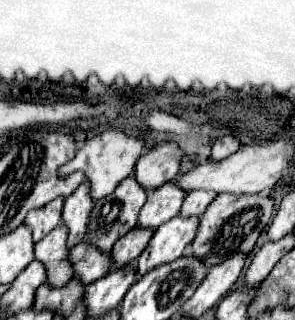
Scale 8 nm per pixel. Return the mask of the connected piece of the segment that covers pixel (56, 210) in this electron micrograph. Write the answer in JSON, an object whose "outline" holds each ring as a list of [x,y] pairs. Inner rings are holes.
{"outline":[[[64,197],[54,199],[52,203],[46,203],[46,207],[40,207],[26,215],[24,223],[32,227],[34,241],[40,241],[62,221],[62,205],[64,205]]]}

